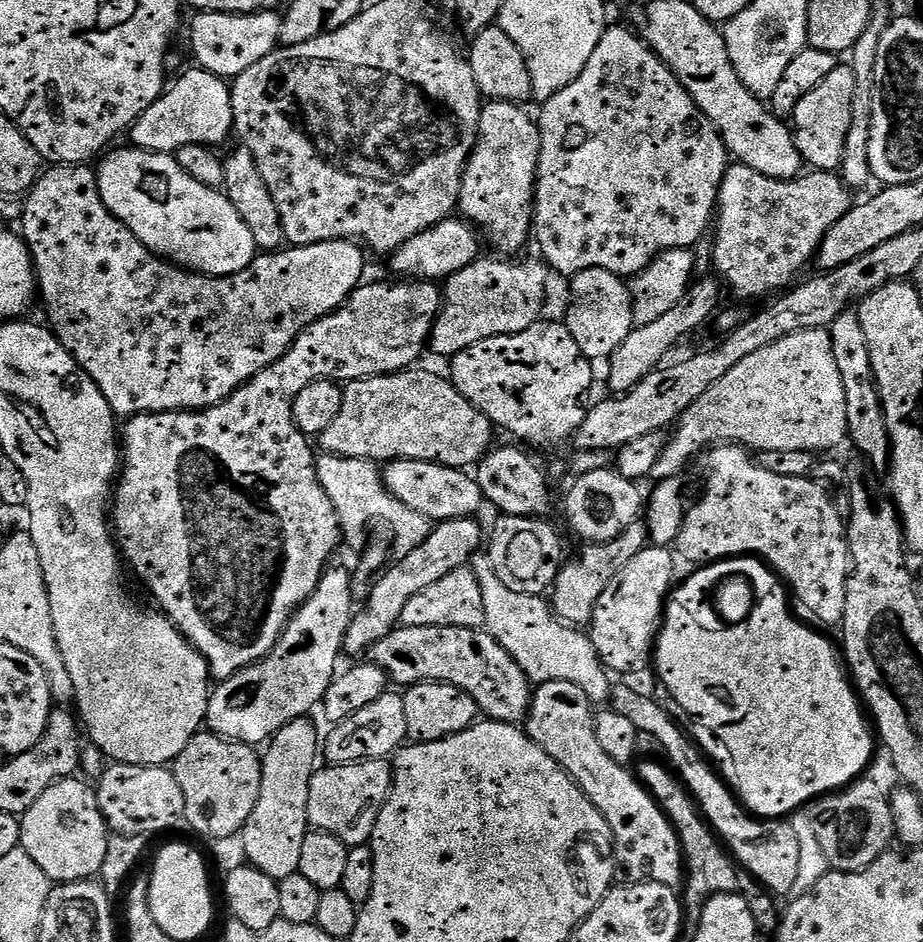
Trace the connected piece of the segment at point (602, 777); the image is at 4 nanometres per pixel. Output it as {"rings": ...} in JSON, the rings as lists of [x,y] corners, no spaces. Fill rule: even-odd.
{"rings":[[[546,682],[539,685],[532,694],[532,706],[528,709],[526,731],[530,739],[550,758],[554,758],[572,775],[577,786],[598,806],[598,810],[606,818],[612,828],[613,837],[618,838],[618,860],[628,871],[627,879],[632,882],[651,882],[654,884],[679,885],[686,876],[684,853],[680,847],[680,838],[672,821],[664,815],[664,809],[652,798],[652,793],[640,783],[635,775],[628,773],[625,765],[614,762],[610,754],[602,748],[596,733],[596,718],[593,701],[589,700],[586,690],[574,682]]]}

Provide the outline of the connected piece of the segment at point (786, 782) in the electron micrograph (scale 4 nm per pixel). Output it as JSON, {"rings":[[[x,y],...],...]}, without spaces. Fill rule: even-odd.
{"rings":[[[745,561],[744,564],[713,562],[693,571],[691,575],[695,580],[720,580],[720,576],[728,576],[728,572],[748,572],[748,576],[756,576],[756,584],[760,584],[760,608],[756,608],[756,616],[752,616],[748,624],[740,624],[740,628],[724,628],[724,624],[720,624],[720,620],[716,620],[712,612],[708,612],[708,592],[712,592],[712,584],[681,583],[681,588],[679,585],[671,593],[664,610],[662,627],[654,645],[654,664],[656,660],[654,671],[659,683],[663,687],[664,684],[668,687],[669,694],[676,699],[676,704],[682,711],[689,712],[694,719],[701,720],[706,727],[717,728],[720,731],[720,736],[724,739],[729,754],[732,755],[736,776],[740,779],[737,784],[734,784],[734,788],[745,809],[760,818],[784,818],[789,815],[787,812],[802,807],[804,803],[807,805],[825,794],[831,794],[853,783],[863,773],[860,771],[867,766],[868,759],[872,756],[874,732],[866,719],[861,697],[853,681],[848,676],[840,676],[840,668],[836,668],[836,660],[832,660],[832,652],[828,652],[828,644],[824,644],[824,640],[816,640],[816,636],[808,636],[804,628],[796,628],[796,624],[788,620],[788,612],[784,612],[784,596],[780,596],[780,588],[776,588],[776,580],[772,580],[767,572],[763,572],[760,565],[752,564],[752,561]]]}

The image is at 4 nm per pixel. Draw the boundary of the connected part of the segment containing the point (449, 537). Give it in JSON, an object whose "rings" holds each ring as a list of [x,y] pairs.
{"rings":[[[469,518],[437,523],[426,538],[426,542],[422,546],[418,546],[418,550],[410,550],[410,554],[406,554],[406,558],[396,560],[375,581],[377,584],[373,586],[372,593],[369,594],[368,601],[364,604],[364,609],[361,612],[359,609],[353,615],[350,626],[346,630],[344,652],[347,655],[356,656],[352,658],[363,657],[368,649],[374,646],[374,642],[389,636],[401,623],[403,610],[412,596],[426,590],[427,587],[432,586],[452,571],[465,567],[482,548],[478,521],[479,519]]]}

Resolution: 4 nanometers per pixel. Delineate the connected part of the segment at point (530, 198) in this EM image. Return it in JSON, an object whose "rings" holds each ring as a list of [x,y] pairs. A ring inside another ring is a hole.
{"rings":[[[485,103],[476,149],[468,160],[459,211],[465,221],[488,231],[488,240],[500,254],[520,254],[534,232],[534,193],[540,161],[540,126],[519,103]]]}

